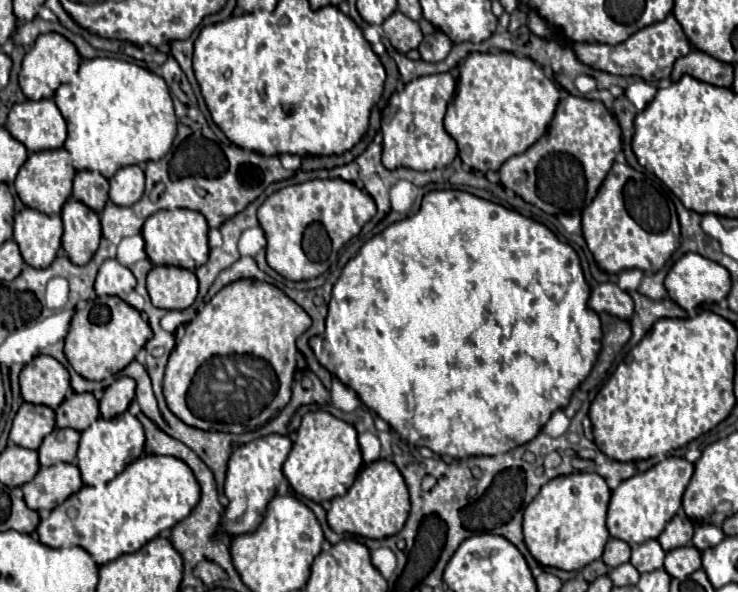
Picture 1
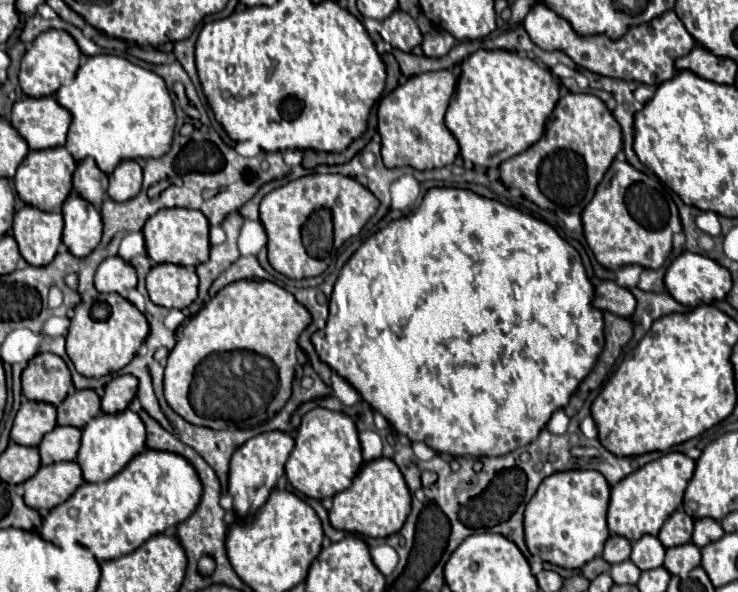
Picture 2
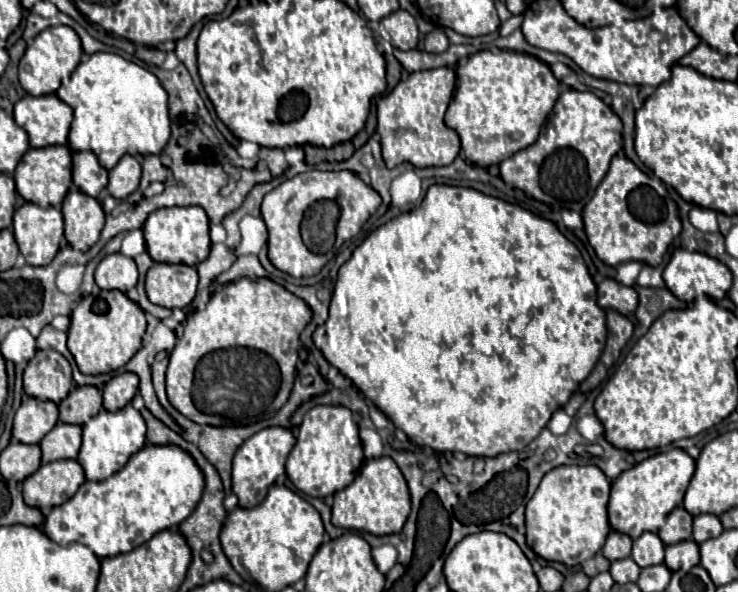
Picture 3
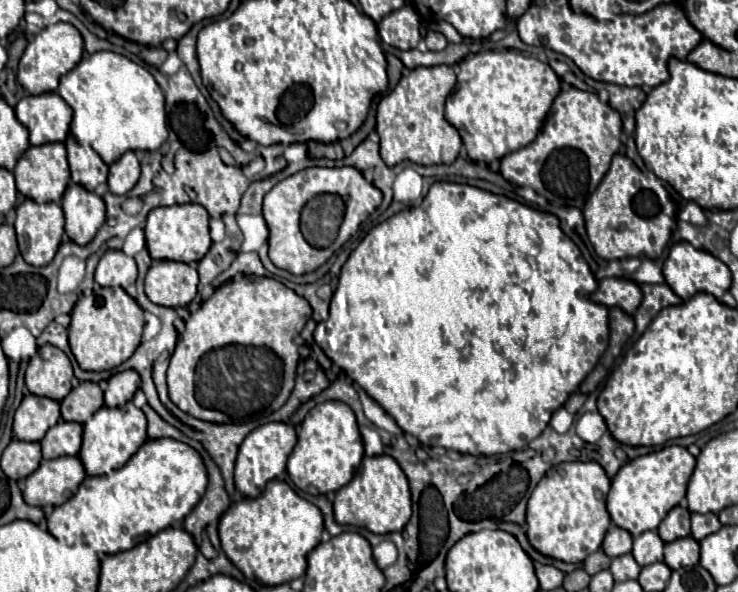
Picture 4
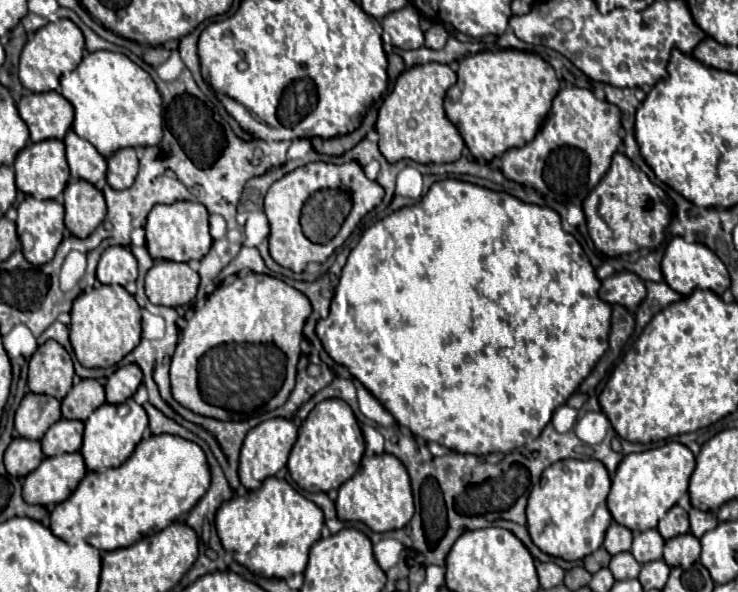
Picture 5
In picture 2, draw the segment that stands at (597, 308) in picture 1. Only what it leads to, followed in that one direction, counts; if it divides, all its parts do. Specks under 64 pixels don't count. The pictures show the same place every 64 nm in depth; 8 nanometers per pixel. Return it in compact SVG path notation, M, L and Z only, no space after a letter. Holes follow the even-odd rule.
M604 280L596 292L594 292L594 300L592 304L598 310L608 310L612 314L618 314L622 318L630 318L634 308L636 308L636 300L630 294L630 290L620 288L616 282L612 280Z

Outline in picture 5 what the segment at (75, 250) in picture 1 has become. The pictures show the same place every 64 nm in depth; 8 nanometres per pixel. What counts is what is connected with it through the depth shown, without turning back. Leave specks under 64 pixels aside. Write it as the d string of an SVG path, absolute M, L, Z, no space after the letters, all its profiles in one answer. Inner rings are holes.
M70 180L64 190L66 228L76 238L88 238L106 216L106 202L100 190L86 180Z

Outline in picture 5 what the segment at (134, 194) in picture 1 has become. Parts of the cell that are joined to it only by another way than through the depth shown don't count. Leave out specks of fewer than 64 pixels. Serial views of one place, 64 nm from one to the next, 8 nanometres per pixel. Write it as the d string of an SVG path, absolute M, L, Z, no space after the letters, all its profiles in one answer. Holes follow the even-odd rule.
M122 148L108 158L108 184L114 190L126 190L138 174L138 158L134 148Z

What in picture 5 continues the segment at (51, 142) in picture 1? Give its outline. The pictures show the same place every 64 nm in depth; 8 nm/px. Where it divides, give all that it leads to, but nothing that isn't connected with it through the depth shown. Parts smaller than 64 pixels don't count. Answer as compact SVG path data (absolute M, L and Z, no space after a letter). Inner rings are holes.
M58 92L28 94L18 102L18 114L28 124L30 140L64 140L74 120L72 104Z

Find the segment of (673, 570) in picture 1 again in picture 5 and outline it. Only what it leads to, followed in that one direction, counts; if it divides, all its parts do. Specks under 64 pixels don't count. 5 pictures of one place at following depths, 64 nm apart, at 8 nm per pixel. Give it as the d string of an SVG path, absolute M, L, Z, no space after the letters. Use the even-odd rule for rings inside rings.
M692 534L676 536L664 544L664 562L674 568L688 568L688 564L694 564L700 556L700 540Z

